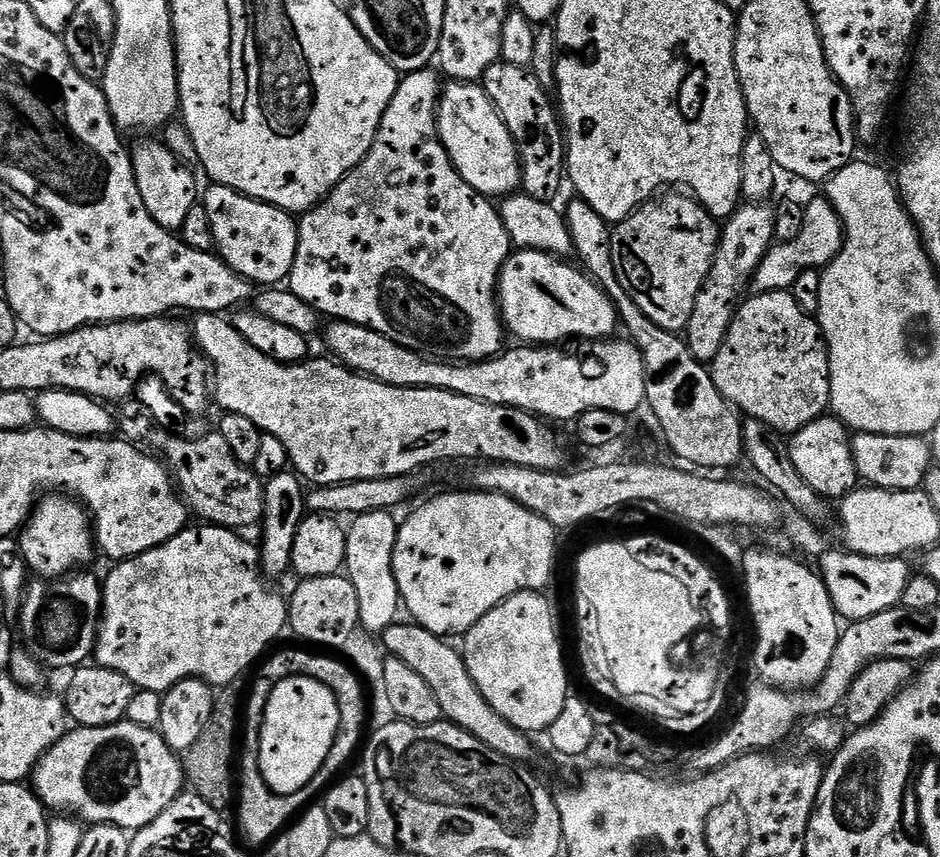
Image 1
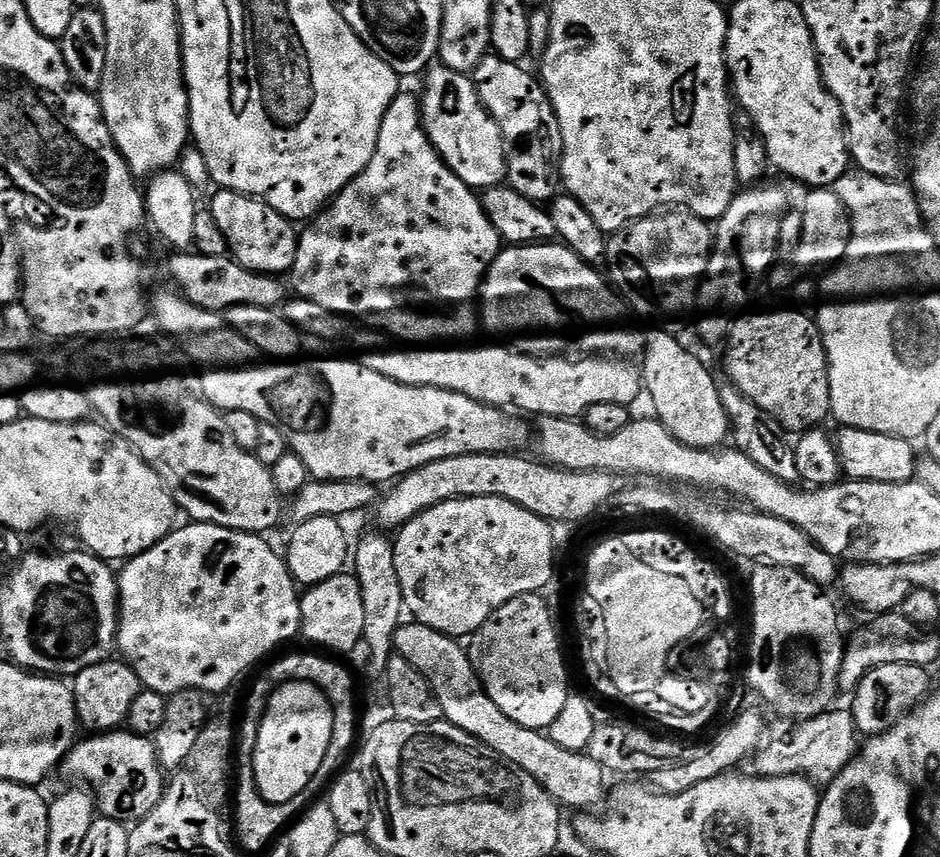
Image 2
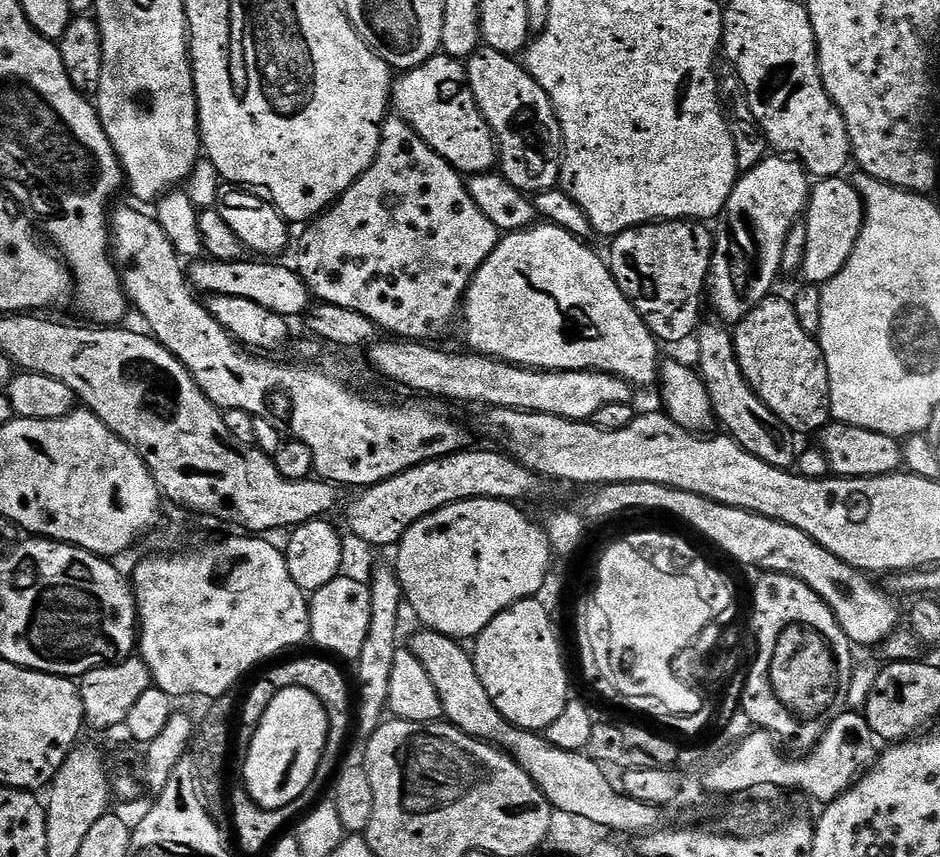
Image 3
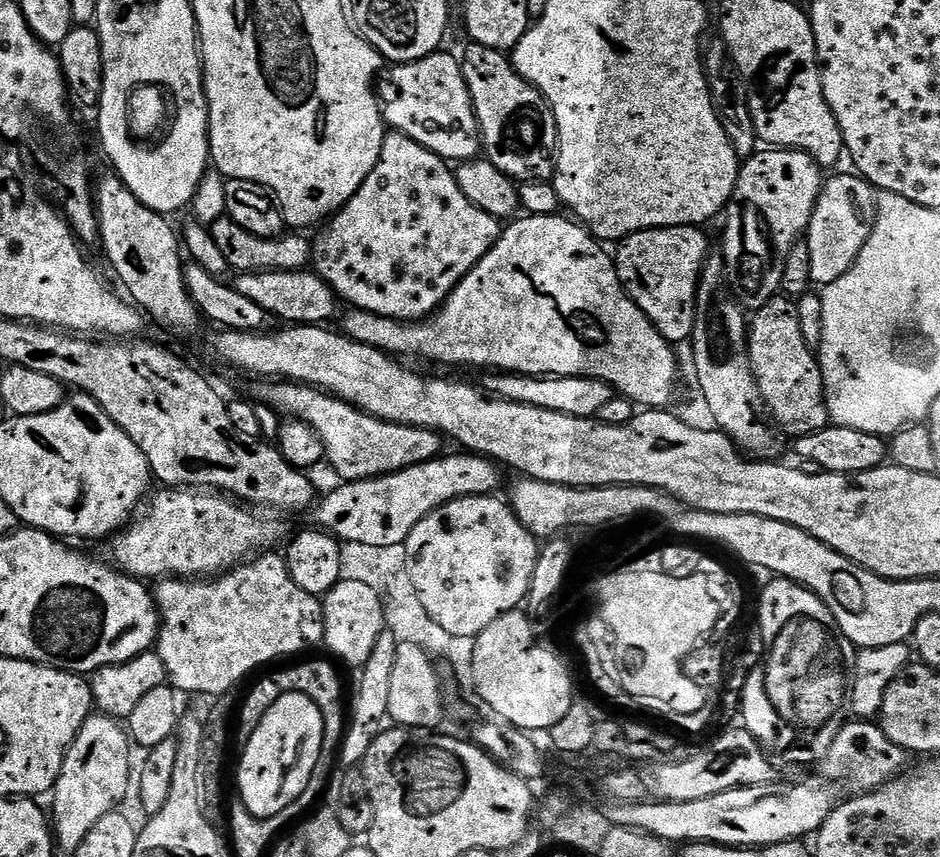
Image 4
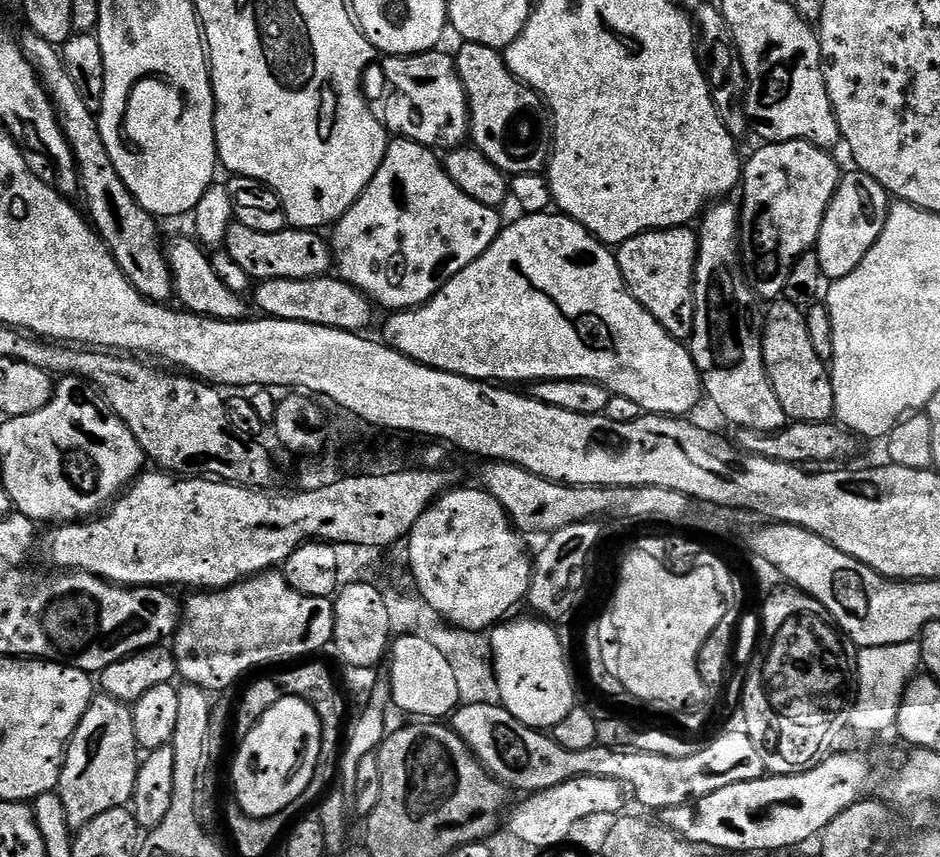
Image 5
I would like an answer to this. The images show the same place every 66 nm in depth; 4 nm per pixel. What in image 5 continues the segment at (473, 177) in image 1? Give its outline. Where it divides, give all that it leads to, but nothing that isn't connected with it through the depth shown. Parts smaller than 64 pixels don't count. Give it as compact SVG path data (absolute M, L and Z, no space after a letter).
M433 50L430 52L419 52L417 56L389 56L383 62L384 64L384 84L388 87L388 93L384 96L384 112L382 111L382 123L389 133L405 140L413 140L415 144L423 144L425 148L433 150L451 150L465 143L466 137L470 132L470 121L468 118L468 96L464 93L464 84L460 80L460 75L456 73L456 62L451 55Z

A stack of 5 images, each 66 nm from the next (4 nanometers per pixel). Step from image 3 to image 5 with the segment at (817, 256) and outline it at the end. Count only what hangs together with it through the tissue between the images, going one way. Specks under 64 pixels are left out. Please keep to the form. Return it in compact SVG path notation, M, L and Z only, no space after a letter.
M859 170L845 171L840 177L840 184L834 190L834 198L830 198L830 206L822 218L822 230L818 230L816 247L820 263L820 274L825 281L841 280L850 274L866 258L870 246L878 240L882 226L886 224L890 197L888 191L870 174Z

